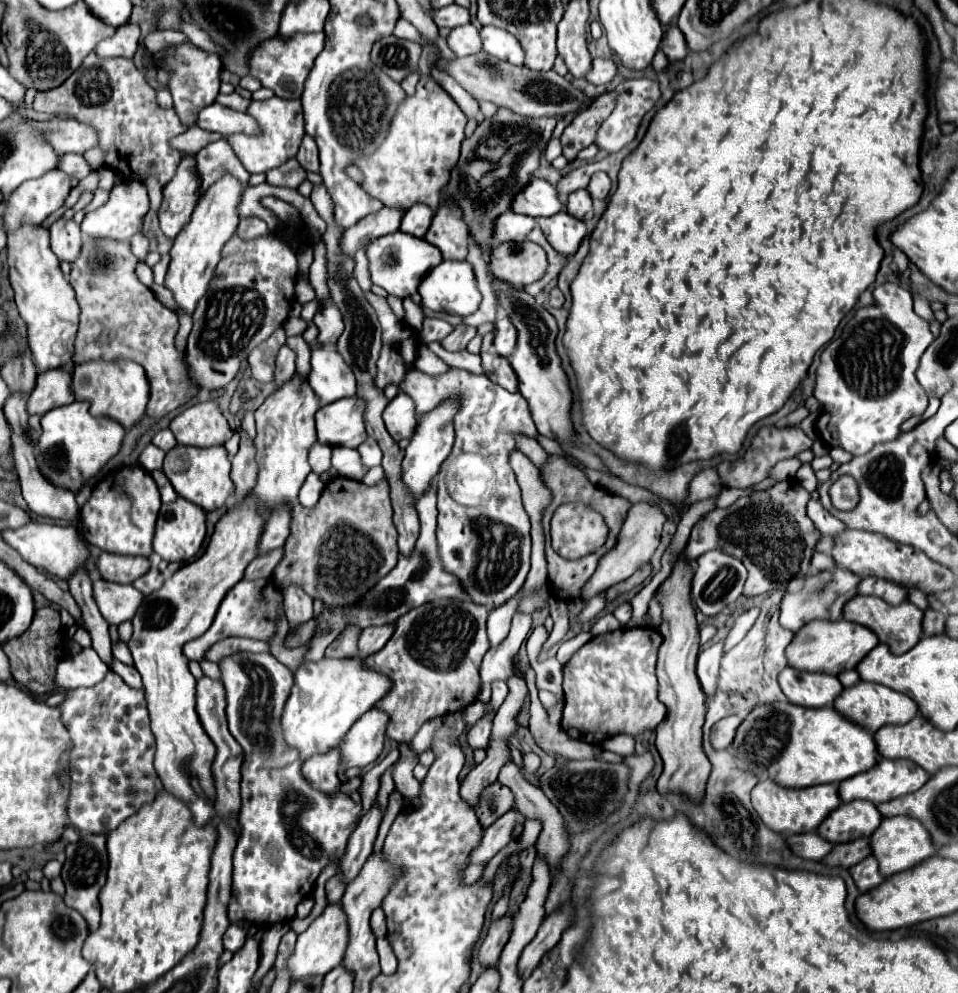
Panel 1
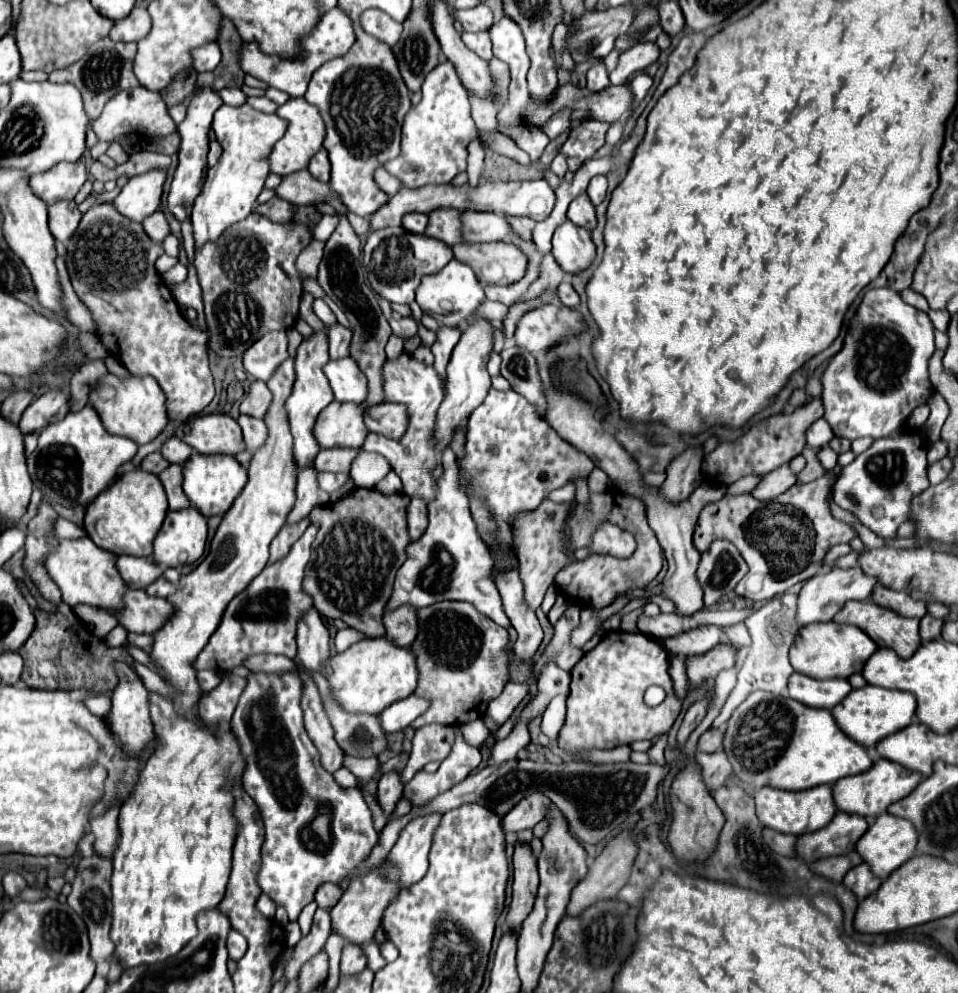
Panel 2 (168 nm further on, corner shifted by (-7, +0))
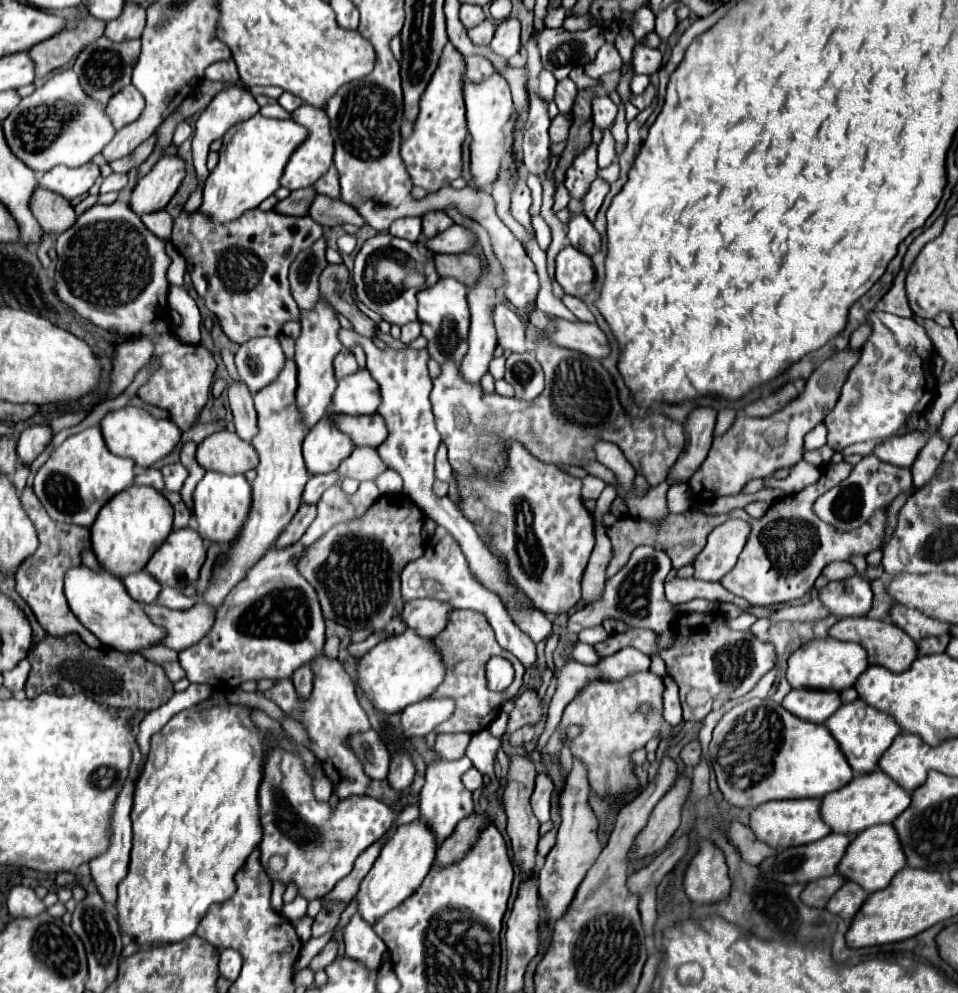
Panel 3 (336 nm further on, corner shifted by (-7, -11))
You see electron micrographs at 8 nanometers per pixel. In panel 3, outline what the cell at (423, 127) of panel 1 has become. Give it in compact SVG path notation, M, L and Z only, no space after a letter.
M448 42L442 50L438 68L432 80L426 86L426 92L420 100L420 114L414 126L414 132L408 140L402 142L400 154L408 168L414 186L422 186L428 192L436 192L444 186L450 186L462 172L462 142L468 136L466 128L466 108L464 108L464 56Z

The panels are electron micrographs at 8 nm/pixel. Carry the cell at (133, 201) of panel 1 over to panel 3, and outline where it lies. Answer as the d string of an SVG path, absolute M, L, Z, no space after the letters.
M178 154L162 156L156 166L138 182L130 196L130 208L136 214L162 210L180 188L184 176L186 164Z

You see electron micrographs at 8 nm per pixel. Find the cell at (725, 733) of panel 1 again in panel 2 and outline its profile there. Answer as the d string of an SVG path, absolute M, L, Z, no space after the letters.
M720 727L720 729L708 729L708 731L700 737L700 741L698 741L700 751L704 751L704 753L722 751L722 749L724 749L724 733L726 733L724 727Z

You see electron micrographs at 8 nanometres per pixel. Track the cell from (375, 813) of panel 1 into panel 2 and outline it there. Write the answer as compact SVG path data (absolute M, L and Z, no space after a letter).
M384 773L384 775L380 777L376 799L378 799L378 803L380 803L386 819L394 813L396 803L398 803L398 799L402 797L402 791L404 791L404 787L402 787L402 783L400 783L398 773Z

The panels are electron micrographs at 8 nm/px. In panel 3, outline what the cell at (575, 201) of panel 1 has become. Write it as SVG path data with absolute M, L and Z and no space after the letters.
M574 216L572 222L568 224L568 242L584 252L586 256L594 256L600 252L600 234L596 232L596 228L592 226L592 222L586 216Z

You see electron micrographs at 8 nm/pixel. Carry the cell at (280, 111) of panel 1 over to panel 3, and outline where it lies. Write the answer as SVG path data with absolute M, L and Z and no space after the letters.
M302 104L298 110L292 112L292 120L302 124L304 128L308 128L310 136L290 156L290 160L286 164L286 170L284 170L282 178L280 178L280 184L284 188L288 188L288 190L298 190L298 188L312 186L320 176L324 176L328 172L328 168L334 162L334 142L332 142L332 134L330 134L330 120L328 120L328 116L326 116L326 112L322 108Z

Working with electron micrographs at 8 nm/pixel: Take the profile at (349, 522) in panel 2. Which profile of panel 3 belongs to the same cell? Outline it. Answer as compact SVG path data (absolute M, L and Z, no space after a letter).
M388 494L388 500L386 496L380 496L360 520L334 526L328 534L308 546L304 556L298 560L298 572L314 586L314 590L318 590L324 618L330 618L352 632L370 628L382 630L388 636L402 634L406 624L402 620L404 602L400 594L400 572L408 562L424 554L422 526L424 514L414 502L410 502L408 494Z

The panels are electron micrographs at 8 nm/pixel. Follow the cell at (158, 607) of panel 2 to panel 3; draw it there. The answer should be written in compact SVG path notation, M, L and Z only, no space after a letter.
M198 602L188 610L170 610L158 604L148 604L144 606L144 612L154 624L168 630L164 644L176 652L198 644L210 632L216 620L214 606L208 606L206 602Z

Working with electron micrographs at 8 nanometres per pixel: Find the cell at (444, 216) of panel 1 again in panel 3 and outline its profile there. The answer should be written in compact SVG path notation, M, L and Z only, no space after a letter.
M436 210L436 212L426 212L422 216L422 234L426 238L432 238L434 234L440 234L442 230L450 228L454 222L452 218L444 212L444 210Z

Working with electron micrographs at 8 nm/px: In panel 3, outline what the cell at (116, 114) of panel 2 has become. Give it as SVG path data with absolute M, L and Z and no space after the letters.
M132 84L124 86L118 94L114 94L114 98L110 98L106 106L106 112L110 114L116 130L122 128L124 124L134 122L134 118L138 118L142 110L144 110L144 98Z

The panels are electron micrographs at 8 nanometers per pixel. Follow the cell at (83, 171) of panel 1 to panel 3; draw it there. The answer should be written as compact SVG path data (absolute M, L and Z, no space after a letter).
M110 174L108 178L104 178L100 192L118 192L128 184L128 174Z

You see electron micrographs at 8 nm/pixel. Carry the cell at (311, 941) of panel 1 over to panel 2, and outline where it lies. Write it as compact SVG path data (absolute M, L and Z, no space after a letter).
M380 867L370 871L370 875L360 875L358 879L354 879L354 883L350 883L348 891L344 891L340 901L330 911L332 913L332 933L340 935L346 943L354 943L354 945L364 945L372 941L374 931L380 925L382 911L386 909L386 903L394 899L394 895L398 895L398 887L390 887L390 883L382 879Z

